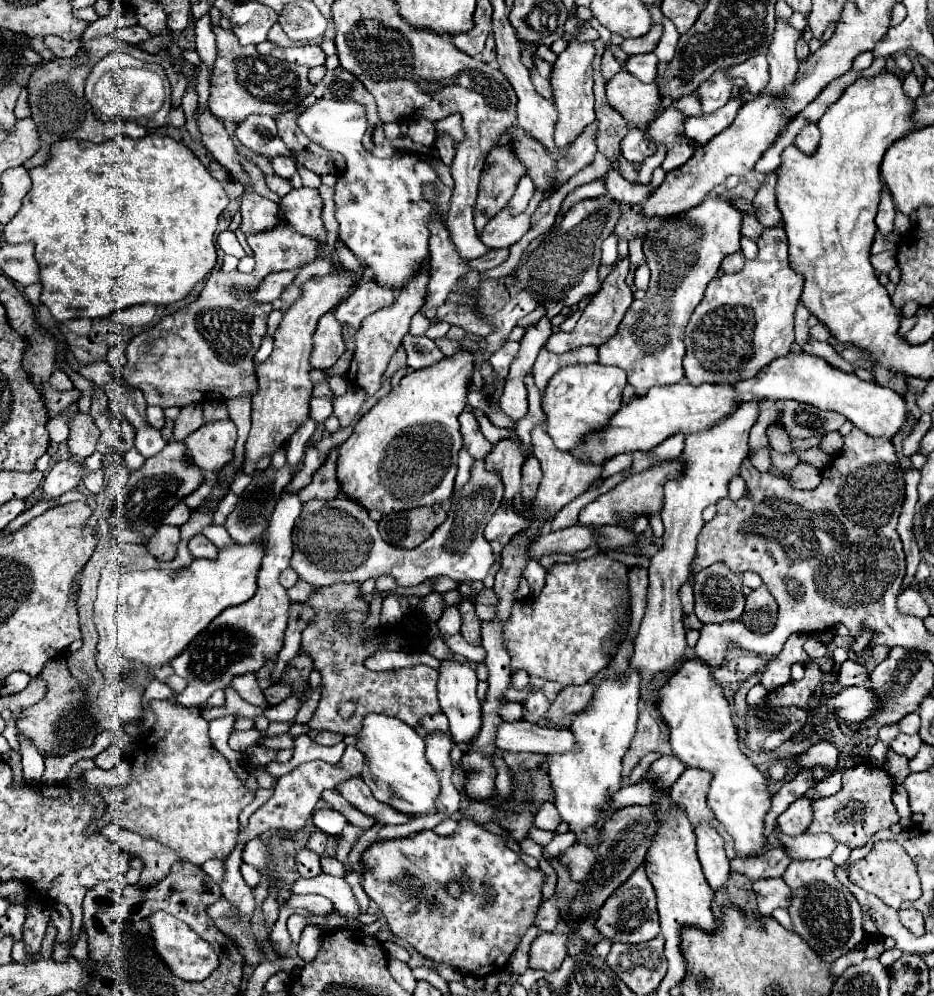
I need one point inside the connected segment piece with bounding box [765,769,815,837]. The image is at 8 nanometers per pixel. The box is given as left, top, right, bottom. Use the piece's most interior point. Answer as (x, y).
(794, 788)

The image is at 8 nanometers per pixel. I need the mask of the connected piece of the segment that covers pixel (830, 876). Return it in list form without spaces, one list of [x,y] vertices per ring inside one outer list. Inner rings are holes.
[[[793,861],[783,873],[783,881],[791,887],[789,915],[793,921],[793,931],[827,963],[833,963],[863,939],[861,907],[847,887],[835,879],[833,869],[835,863]]]

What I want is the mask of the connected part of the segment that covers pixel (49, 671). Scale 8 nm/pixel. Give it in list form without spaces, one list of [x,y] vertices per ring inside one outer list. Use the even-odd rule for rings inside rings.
[[[63,657],[51,659],[51,663],[43,667],[41,677],[47,681],[47,695],[19,715],[19,733],[29,735],[43,755],[61,755],[79,747],[89,747],[93,737],[99,733],[99,725],[93,717],[93,705],[83,701],[85,691],[81,689],[81,683],[69,673],[67,661]]]

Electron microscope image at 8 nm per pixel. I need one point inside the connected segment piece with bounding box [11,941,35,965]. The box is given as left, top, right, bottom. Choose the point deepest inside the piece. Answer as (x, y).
(18, 954)

